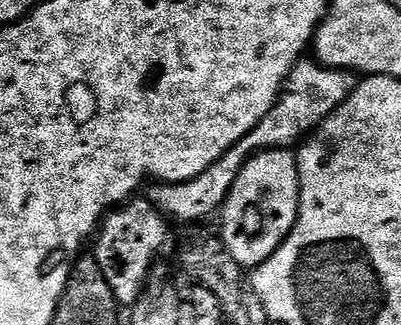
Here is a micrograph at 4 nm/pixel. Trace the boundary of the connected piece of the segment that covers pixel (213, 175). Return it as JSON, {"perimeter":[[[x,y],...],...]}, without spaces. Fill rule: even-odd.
{"perimeter":[[[316,60],[305,61],[298,61],[289,73],[287,89],[277,99],[269,115],[246,138],[239,140],[239,144],[231,147],[205,174],[200,174],[194,182],[170,182],[152,187],[154,190],[147,194],[147,198],[166,219],[179,218],[183,222],[201,222],[213,213],[214,217],[224,207],[230,192],[237,185],[239,172],[254,154],[266,148],[288,150],[296,147],[299,140],[314,133],[317,127],[335,112],[335,108],[339,108],[348,100],[358,83],[358,79],[350,71],[331,70]]]}

